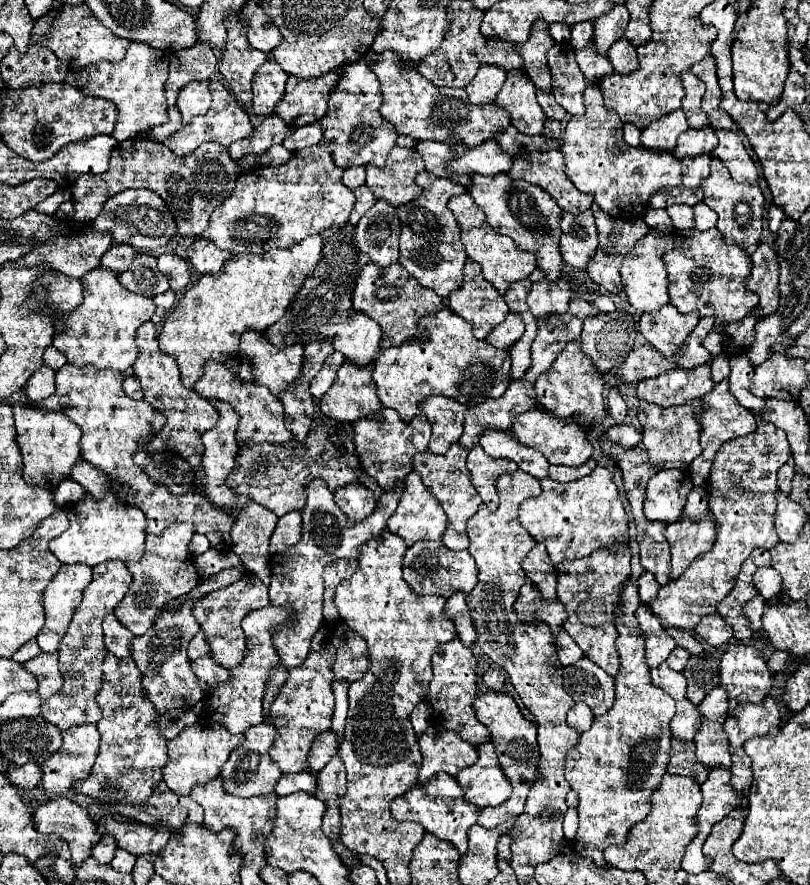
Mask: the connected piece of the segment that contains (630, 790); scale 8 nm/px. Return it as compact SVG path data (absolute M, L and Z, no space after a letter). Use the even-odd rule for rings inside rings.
M629 582L619 602L619 618L615 620L619 632L617 650L621 656L621 670L615 678L615 704L605 716L593 720L591 728L581 734L579 744L565 758L565 778L579 794L579 830L573 850L593 858L599 868L607 866L603 852L609 846L623 846L629 830L651 812L651 796L669 762L669 722L675 716L675 702L667 692L651 684L643 636L633 616L637 606L637 588Z

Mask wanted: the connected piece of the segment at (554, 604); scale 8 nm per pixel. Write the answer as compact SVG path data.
M527 582L515 602L515 610L523 622L545 622L551 626L553 634L557 634L557 628L567 618L565 608L559 600L543 600L537 586Z

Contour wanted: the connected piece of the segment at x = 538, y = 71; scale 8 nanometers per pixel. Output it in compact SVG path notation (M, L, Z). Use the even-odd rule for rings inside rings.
M537 20L533 24L529 40L525 44L515 44L515 52L523 58L523 72L543 92L551 92L551 74L545 60L545 54L551 48L553 38L549 36L549 26L543 20Z

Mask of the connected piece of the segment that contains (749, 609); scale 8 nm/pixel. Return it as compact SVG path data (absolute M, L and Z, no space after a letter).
M753 598L753 600L747 602L745 608L743 608L743 614L749 618L751 628L753 628L753 636L755 636L755 638L759 638L759 630L763 628L763 626L761 626L763 606L765 606L765 598Z

